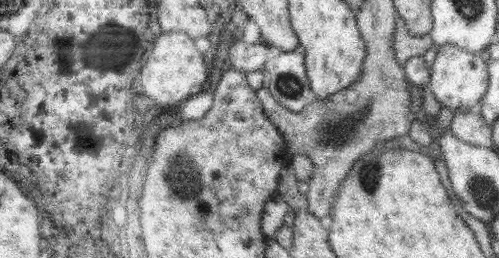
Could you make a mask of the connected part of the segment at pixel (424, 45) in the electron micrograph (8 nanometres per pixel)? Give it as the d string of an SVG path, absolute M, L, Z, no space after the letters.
M401 16L396 19L396 30L392 43L401 67L410 57L423 56L429 47L434 46L430 34L425 34L421 37L411 35Z

